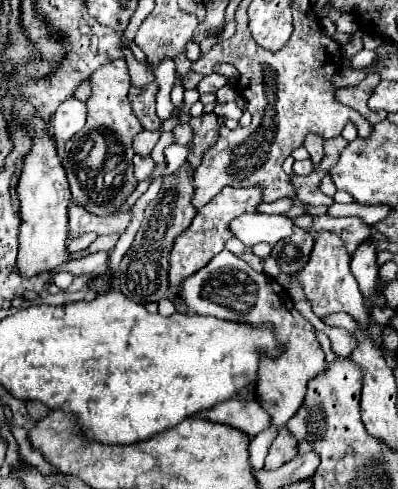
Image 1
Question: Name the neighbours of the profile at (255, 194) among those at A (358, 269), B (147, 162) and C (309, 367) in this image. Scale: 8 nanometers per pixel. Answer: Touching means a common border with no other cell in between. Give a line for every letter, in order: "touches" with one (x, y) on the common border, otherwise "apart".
A: apart
B: apart
C: touches (196, 271)

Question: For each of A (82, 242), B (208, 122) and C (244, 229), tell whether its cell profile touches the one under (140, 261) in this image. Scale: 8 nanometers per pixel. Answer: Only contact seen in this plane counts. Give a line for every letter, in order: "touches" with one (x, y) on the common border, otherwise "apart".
A: apart
B: touches (190, 165)
C: apart

